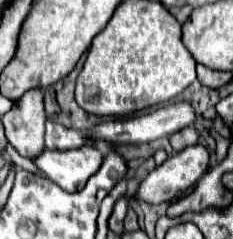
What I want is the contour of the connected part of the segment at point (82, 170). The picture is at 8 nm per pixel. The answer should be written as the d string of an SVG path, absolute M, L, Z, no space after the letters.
M84 146L76 150L42 150L34 158L34 164L40 172L44 172L52 182L56 182L62 190L74 192L82 190L90 174L98 172L103 154L94 146Z

